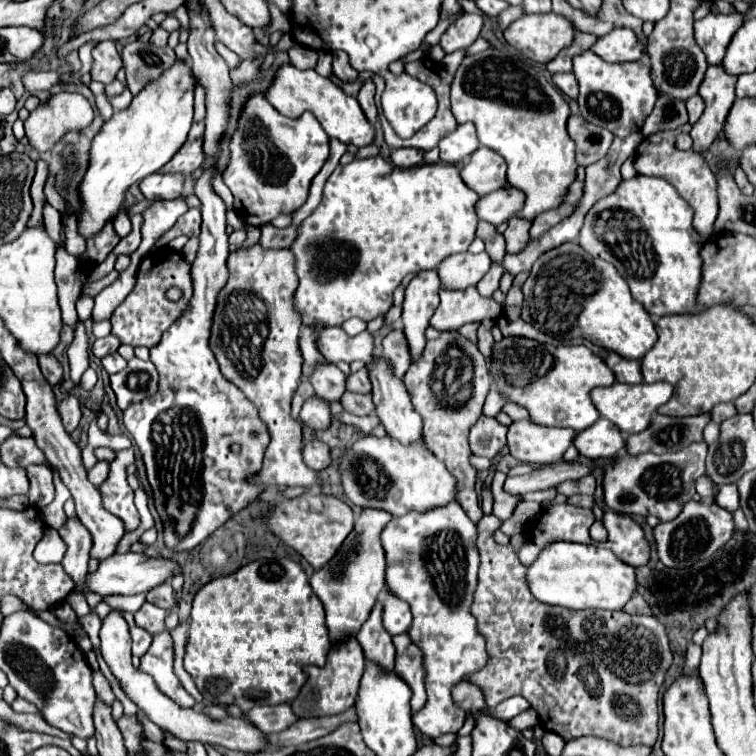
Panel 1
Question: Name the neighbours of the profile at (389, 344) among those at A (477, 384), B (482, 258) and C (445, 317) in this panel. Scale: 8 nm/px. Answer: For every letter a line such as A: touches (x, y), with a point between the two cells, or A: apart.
A: touches (408, 368)
B: apart
C: apart

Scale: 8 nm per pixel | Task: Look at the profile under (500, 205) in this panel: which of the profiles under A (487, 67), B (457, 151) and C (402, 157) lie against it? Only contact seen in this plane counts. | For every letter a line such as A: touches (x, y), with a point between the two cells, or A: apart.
A: touches (524, 196)
B: apart
C: apart

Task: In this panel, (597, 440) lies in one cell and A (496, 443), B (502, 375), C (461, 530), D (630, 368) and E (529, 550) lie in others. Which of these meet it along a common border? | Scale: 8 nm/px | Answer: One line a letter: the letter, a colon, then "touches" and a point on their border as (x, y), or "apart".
A: apart
B: touches (589, 426)
C: apart
D: apart
E: apart

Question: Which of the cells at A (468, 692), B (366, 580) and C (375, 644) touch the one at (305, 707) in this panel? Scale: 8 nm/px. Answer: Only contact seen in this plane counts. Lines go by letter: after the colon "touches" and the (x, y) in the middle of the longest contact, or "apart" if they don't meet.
A: apart
B: touches (343, 642)
C: touches (360, 647)

